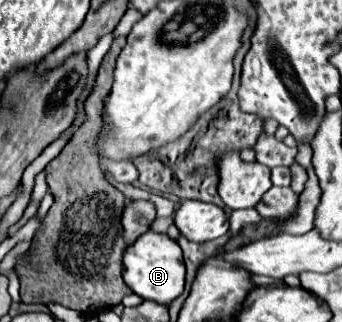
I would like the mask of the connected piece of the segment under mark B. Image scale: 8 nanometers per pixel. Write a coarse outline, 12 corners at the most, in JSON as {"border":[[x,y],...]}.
{"border":[[147,230],[123,254],[125,284],[171,304],[185,284],[181,248]]}

